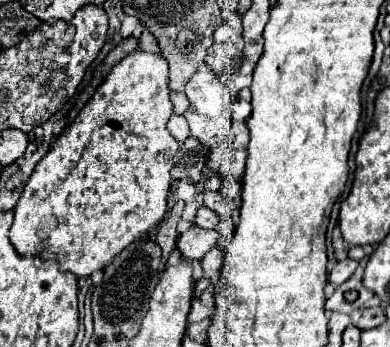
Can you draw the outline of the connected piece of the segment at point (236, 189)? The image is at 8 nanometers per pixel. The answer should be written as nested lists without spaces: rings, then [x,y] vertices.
[[[224,179],[220,193],[222,193],[222,197],[226,197],[226,199],[234,199],[234,197],[240,193],[240,185],[238,185],[234,179]]]

